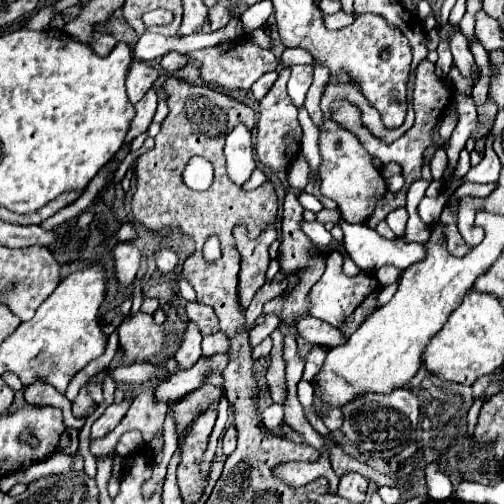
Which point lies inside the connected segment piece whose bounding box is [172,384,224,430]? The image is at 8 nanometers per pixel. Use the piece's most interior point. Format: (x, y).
(194, 403)

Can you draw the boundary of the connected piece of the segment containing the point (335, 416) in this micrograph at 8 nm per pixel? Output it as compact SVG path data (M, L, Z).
M326 408L326 416L322 418L322 422L326 424L326 428L330 432L336 432L340 428L340 424L342 424L342 412L340 412L340 408Z

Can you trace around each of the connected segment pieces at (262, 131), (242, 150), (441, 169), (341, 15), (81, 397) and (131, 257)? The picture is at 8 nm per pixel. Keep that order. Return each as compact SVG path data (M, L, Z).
M282 68L278 74L278 80L274 82L272 90L260 100L260 118L258 118L258 134L256 134L256 154L262 166L274 170L274 172L282 172L288 170L290 164L294 162L294 158L300 152L300 144L302 144L302 130L300 130L300 122L298 122L298 110L296 106L290 102L290 96L286 94L286 82L290 78L290 68Z
M236 124L234 130L228 134L224 154L228 164L228 176L238 186L242 186L256 168L256 160L252 152L252 134L244 124Z
M445 149L437 150L431 160L430 168L434 180L441 180L447 168L448 159L445 151Z
M336 12L336 14L330 14L330 16L324 16L324 24L330 28L330 30L338 30L338 28L344 28L344 26L350 26L354 20L356 20L356 12Z
M84 384L84 386L80 388L76 400L72 402L72 412L74 412L76 418L88 416L88 412L92 410L92 406L94 406L94 400L92 400L92 396L90 396L90 392L88 392L88 384Z
M129 241L121 242L114 251L116 277L121 286L133 283L140 266L140 251Z

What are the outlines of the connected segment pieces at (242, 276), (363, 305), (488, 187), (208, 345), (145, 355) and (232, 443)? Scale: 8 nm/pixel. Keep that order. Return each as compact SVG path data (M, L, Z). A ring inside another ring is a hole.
M270 226L258 238L250 240L248 234L240 228L234 228L236 248L242 256L242 266L238 274L238 294L242 300L242 308L250 304L254 294L266 282L266 268L268 268L268 246L276 240L276 228Z
M332 250L326 258L326 272L310 290L310 316L324 320L336 328L340 328L346 336L350 336L366 316L370 316L376 308L376 296L380 292L380 284L374 274L358 274L354 278L342 272L342 254Z
M465 182L459 188L455 190L455 192L448 197L448 202L451 200L459 200L465 196L476 196L484 198L488 196L492 191L496 188L497 182L487 183L487 184L479 184L473 182Z
M216 332L210 336L204 336L202 340L202 354L212 356L218 352L228 352L230 350L230 338L224 332Z
M134 314L120 326L118 335L124 351L124 366L148 362L164 350L164 326L154 324L150 314Z
M228 426L226 432L224 432L224 454L232 454L234 448L236 448L236 428L234 426Z

